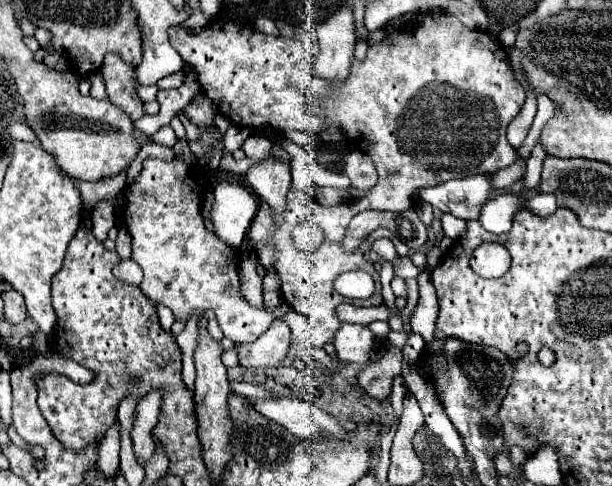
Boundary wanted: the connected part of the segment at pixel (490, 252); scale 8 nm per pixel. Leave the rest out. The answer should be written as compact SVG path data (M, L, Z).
M483 243L471 256L471 268L483 278L499 278L509 270L509 252L499 243Z

